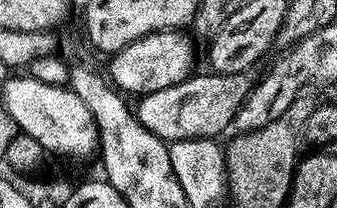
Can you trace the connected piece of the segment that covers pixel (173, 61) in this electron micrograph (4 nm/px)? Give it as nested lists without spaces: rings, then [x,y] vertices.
[[[164,30],[151,32],[139,40],[134,40],[132,44],[110,57],[110,79],[124,93],[139,92],[138,94],[165,90],[182,83],[192,75],[191,67],[195,64],[195,44],[185,33],[183,30]]]

